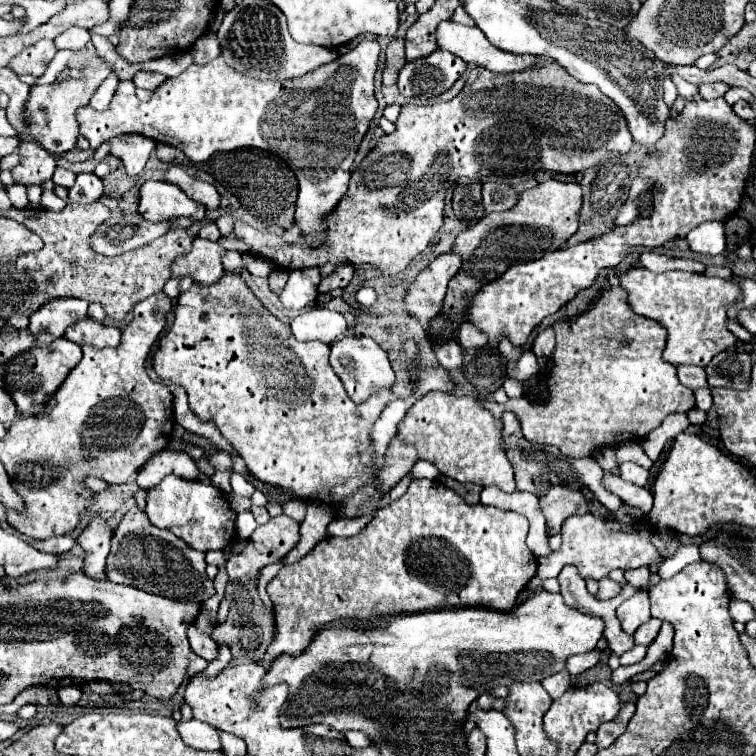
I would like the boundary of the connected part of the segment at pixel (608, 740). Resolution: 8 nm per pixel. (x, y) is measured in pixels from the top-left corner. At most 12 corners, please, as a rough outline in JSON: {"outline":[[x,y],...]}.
{"outline":[[623,704],[621,712],[601,724],[595,744],[611,746],[635,714],[635,704]]}

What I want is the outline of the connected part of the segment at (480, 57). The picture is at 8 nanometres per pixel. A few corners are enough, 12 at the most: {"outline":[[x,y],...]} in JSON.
{"outline":[[439,24],[437,46],[497,74],[521,72],[535,56],[493,48],[477,26]]}

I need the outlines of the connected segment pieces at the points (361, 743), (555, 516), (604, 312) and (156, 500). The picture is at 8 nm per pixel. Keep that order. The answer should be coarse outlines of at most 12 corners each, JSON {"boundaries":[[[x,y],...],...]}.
{"boundaries":[[[345,732],[353,748],[365,748],[369,738],[361,732]],[[553,486],[541,496],[547,534],[561,531],[565,518],[587,514],[583,494],[571,486]],[[619,286],[555,324],[545,398],[513,412],[565,456],[643,440],[693,390]],[[167,476],[145,508],[157,528],[207,552],[235,536],[221,490]]]}

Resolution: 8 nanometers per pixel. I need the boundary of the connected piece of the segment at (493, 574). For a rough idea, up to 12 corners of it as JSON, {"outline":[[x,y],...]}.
{"outline":[[413,480],[267,584],[295,654],[331,622],[511,612],[517,512]]}

